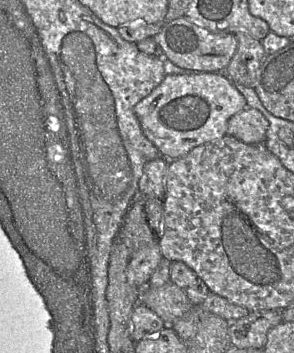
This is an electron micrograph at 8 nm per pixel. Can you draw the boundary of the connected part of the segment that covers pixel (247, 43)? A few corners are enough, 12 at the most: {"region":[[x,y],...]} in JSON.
{"region":[[232,34],[238,48],[225,74],[234,84],[255,88],[266,55],[262,41]]}

